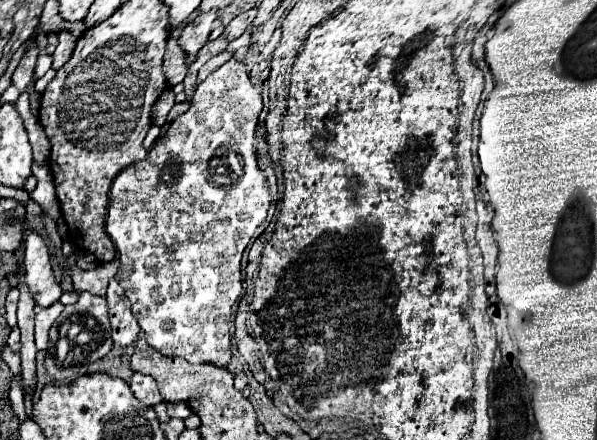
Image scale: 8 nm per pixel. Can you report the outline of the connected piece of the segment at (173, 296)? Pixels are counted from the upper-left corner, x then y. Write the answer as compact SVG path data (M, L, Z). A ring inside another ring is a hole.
M232 57L218 71L214 71L206 81L202 81L198 85L190 109L184 115L180 115L174 123L170 123L168 131L152 145L146 159L122 169L120 175L112 183L106 229L108 229L108 235L112 237L112 241L118 249L118 259L120 259L120 269L116 273L116 281L122 285L124 295L130 299L132 311L136 313L140 329L146 333L146 341L162 355L168 355L168 357L176 355L176 357L182 357L190 363L210 363L216 367L226 367L232 359L228 329L230 329L232 305L236 303L236 299L242 291L240 259L242 259L242 253L244 253L248 241L252 239L256 227L266 219L266 211L270 207L270 193L266 187L266 177L258 169L258 159L256 159L256 151L254 151L254 137L256 137L260 111L262 111L260 89L250 83L250 77L246 73L246 65Z

